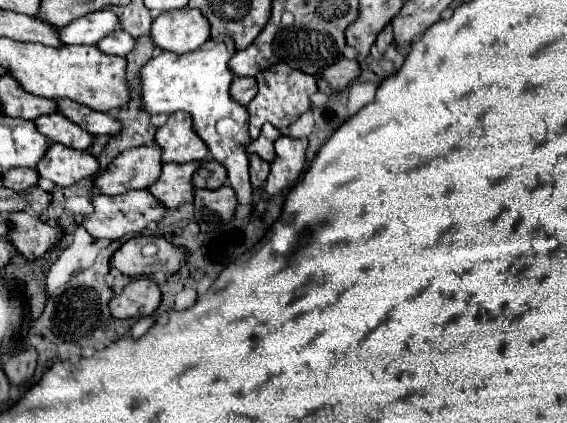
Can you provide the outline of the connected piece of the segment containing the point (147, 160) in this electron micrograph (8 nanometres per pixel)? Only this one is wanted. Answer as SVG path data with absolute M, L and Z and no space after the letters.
M159 145L135 147L123 151L105 173L95 179L95 185L105 195L119 195L131 189L147 189L161 177L161 155Z

